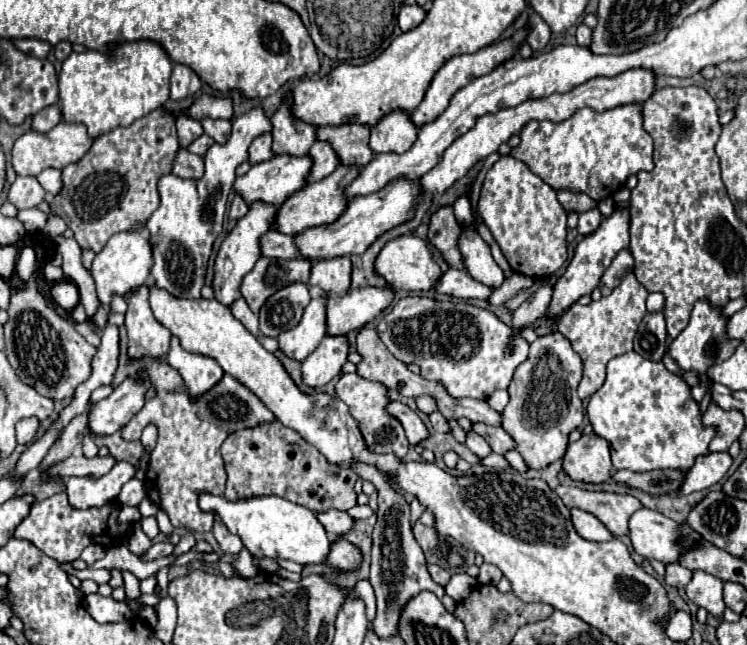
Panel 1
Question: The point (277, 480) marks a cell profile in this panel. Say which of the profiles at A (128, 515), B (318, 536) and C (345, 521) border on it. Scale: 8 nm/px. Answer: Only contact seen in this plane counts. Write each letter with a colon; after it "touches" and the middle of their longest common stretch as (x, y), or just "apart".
A: apart
B: touches (272, 494)
C: touches (331, 509)

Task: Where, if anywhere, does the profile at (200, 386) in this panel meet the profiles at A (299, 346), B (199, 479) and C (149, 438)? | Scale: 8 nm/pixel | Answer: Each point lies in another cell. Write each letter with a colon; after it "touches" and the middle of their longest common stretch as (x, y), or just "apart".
A: apart
B: touches (204, 392)
C: apart

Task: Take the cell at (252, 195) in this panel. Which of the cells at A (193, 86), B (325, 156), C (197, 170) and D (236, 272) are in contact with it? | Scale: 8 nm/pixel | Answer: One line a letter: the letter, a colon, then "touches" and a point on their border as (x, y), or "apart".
A: apart
B: touches (311, 167)
C: apart
D: touches (264, 203)

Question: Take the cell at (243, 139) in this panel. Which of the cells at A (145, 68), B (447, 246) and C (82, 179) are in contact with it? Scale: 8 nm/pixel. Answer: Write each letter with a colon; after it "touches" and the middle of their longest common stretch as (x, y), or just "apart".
A: apart
B: apart
C: touches (159, 195)

